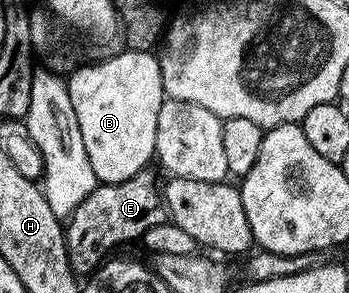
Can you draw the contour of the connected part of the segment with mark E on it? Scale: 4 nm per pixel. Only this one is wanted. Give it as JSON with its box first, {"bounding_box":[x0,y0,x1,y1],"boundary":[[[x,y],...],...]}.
{"bounding_box":[64,169,168,277],"boundary":[[[147,169],[136,173],[136,177],[128,177],[128,181],[120,181],[119,183],[104,183],[94,188],[92,193],[88,193],[88,197],[84,197],[84,201],[80,201],[80,205],[72,212],[69,217],[68,222],[65,224],[64,230],[66,233],[66,248],[68,249],[68,257],[70,258],[70,268],[74,270],[74,274],[79,277],[86,277],[91,274],[109,256],[111,253],[109,251],[114,251],[117,247],[122,247],[125,243],[130,243],[135,239],[135,241],[141,240],[142,235],[147,233],[148,229],[152,229],[153,226],[158,226],[161,223],[167,222],[168,216],[166,213],[166,204],[162,202],[162,192],[160,190],[160,179],[152,173],[153,170]]]}

